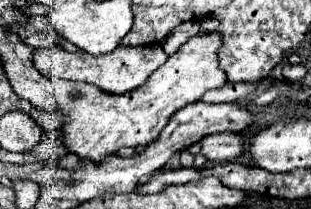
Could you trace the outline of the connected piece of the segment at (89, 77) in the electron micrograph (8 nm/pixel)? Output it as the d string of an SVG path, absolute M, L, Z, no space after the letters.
M159 44L137 46L137 48L119 46L117 50L113 50L109 54L101 54L101 56L75 54L75 52L63 50L61 46L51 46L51 48L35 50L35 56L33 56L35 68L45 76L95 84L101 90L117 95L127 94L127 92L139 88L165 60L167 60L167 56L165 56L165 52L163 52L163 48Z

